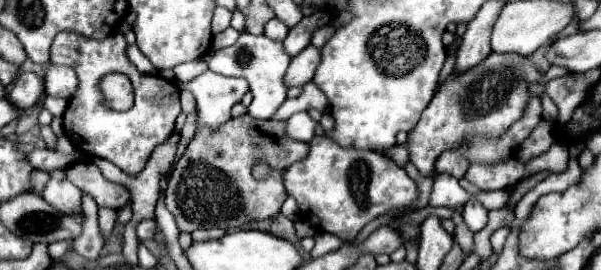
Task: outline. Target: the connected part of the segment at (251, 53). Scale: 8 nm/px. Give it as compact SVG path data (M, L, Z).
M243 34L233 46L217 50L209 60L209 70L219 74L233 74L241 76L249 82L249 88L253 92L253 104L247 108L253 118L273 118L273 114L279 110L279 106L287 98L287 86L285 86L285 70L291 62L291 56L285 54L281 42L273 42L267 36L253 36Z

